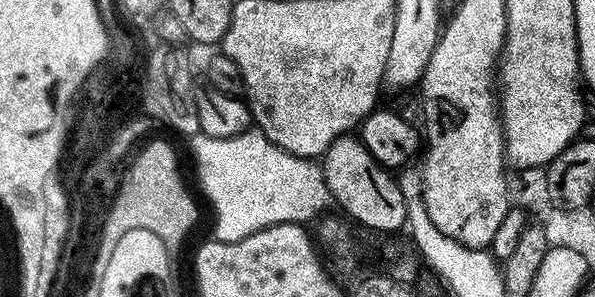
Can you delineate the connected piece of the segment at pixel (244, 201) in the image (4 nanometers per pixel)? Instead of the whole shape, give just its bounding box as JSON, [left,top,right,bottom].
[190,132,330,242]

